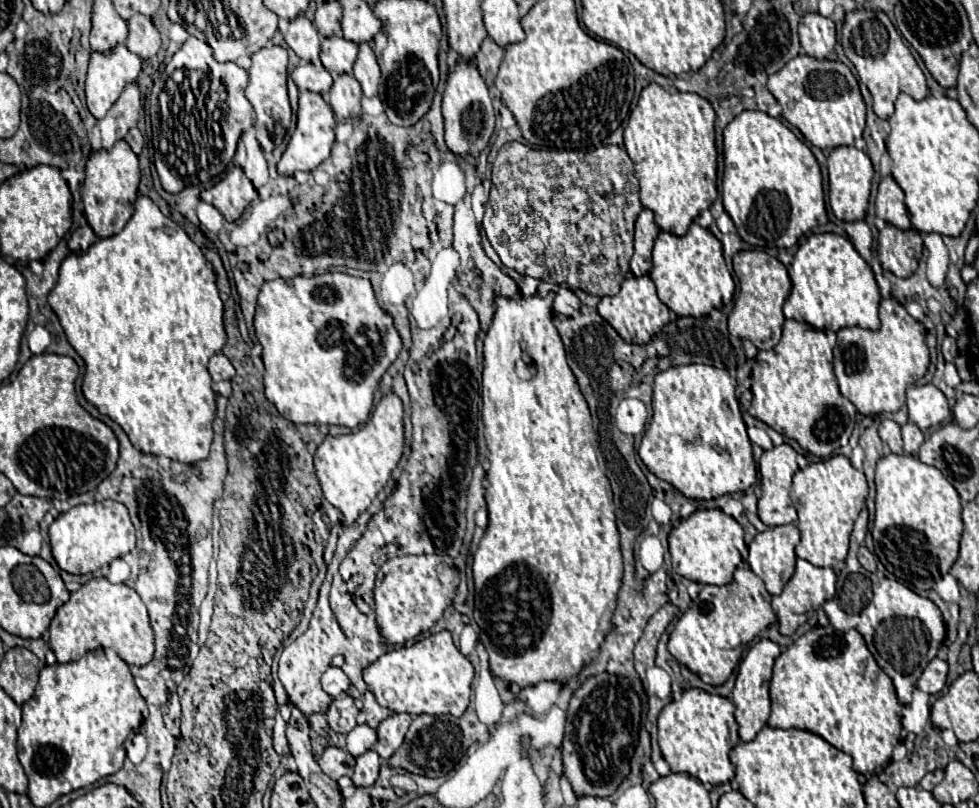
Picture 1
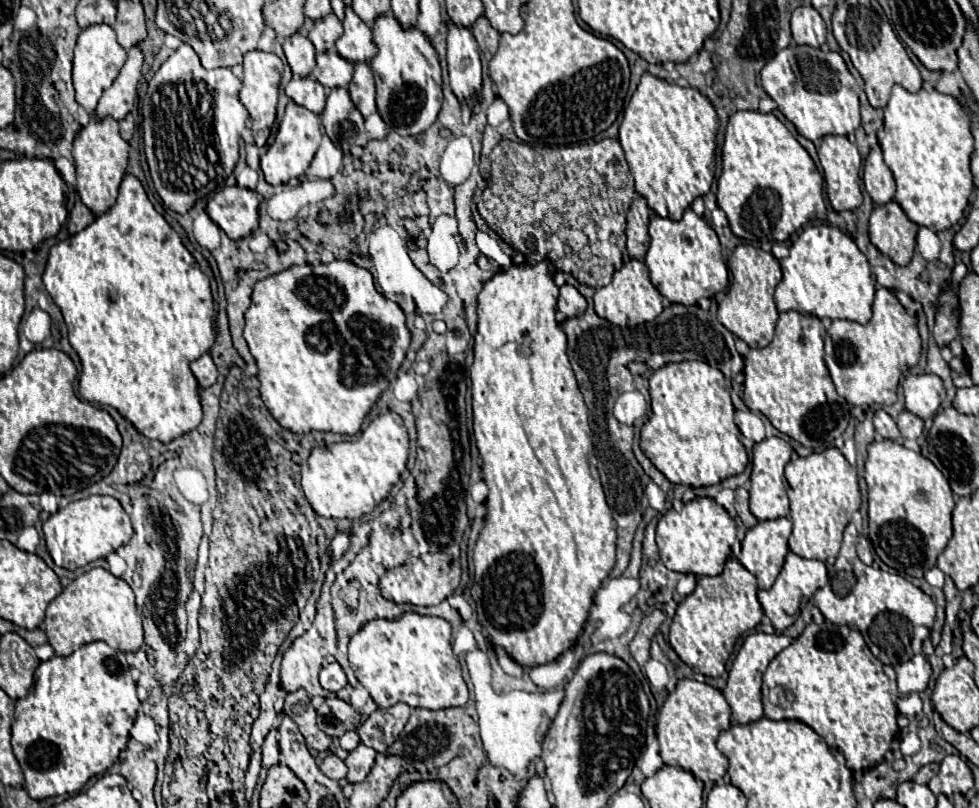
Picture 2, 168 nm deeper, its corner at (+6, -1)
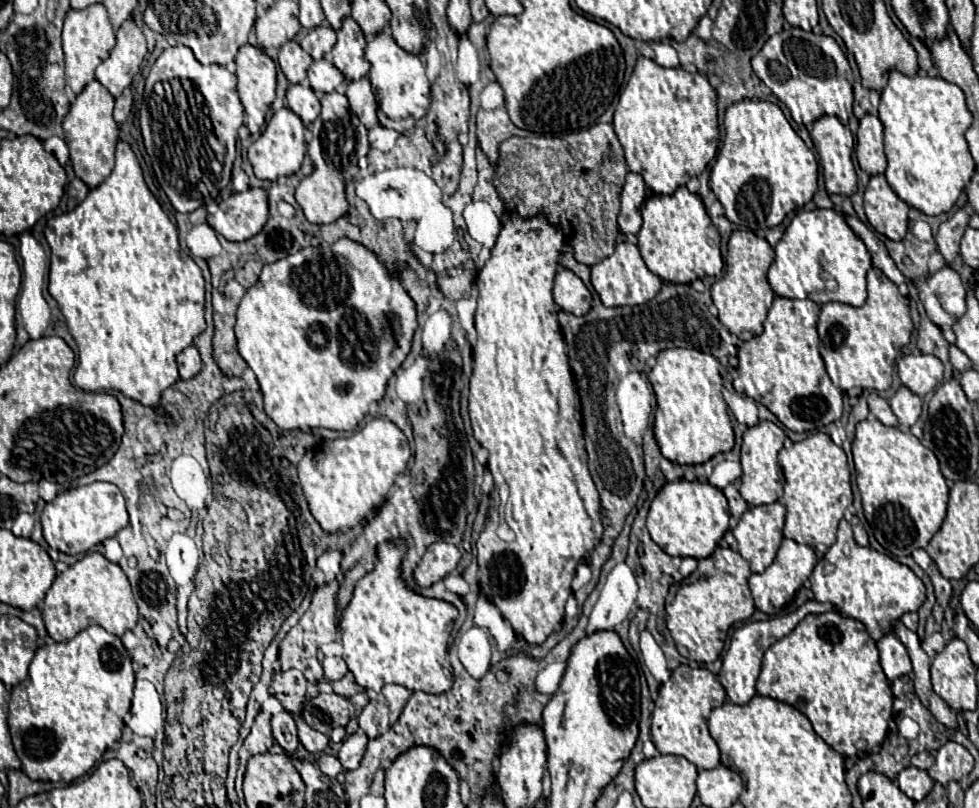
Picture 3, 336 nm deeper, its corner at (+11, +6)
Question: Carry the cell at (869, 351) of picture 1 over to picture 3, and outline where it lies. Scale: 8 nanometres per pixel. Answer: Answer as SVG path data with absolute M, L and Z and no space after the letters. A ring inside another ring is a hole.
M879 269L867 273L869 297L863 307L845 303L825 303L819 313L819 353L835 387L849 391L853 387L869 391L885 391L891 387L893 365L899 351L909 343L913 323L909 315L909 299L903 297L893 281Z

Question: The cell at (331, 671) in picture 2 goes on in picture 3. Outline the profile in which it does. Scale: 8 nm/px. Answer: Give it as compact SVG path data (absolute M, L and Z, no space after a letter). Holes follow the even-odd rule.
M325 657L323 671L325 671L327 681L339 681L347 673L347 665L341 657Z

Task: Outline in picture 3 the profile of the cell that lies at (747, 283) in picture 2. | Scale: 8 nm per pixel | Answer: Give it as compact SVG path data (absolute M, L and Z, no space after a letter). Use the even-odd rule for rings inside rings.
M733 231L727 243L727 269L725 275L711 285L711 297L719 311L719 321L739 339L751 339L763 331L763 321L773 303L773 289L767 281L767 271L775 259L775 249L767 239L751 231Z

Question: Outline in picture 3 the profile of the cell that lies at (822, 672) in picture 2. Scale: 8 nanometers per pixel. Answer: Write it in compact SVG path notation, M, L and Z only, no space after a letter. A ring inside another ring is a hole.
M839 611L821 615L807 615L789 635L775 641L763 657L763 669L757 679L757 693L779 701L785 701L809 717L815 733L827 741L843 757L859 753L857 743L865 741L865 751L879 747L889 731L889 719L893 717L893 693L887 685L887 677L879 665L879 651L869 637L865 625L853 617L845 617Z

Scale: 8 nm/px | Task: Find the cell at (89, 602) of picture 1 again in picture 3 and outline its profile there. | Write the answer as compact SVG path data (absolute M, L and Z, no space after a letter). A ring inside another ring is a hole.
M87 553L67 571L59 573L43 601L43 621L47 633L55 641L69 641L89 625L101 625L109 633L121 637L137 625L137 603L131 585L117 563L111 563L101 553Z

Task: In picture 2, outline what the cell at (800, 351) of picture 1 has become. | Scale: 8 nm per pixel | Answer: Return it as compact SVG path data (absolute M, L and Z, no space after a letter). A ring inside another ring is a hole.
M792 310L782 312L774 340L766 348L750 350L744 358L744 404L752 412L764 414L776 430L814 452L832 448L850 420L848 402L836 394L824 364L825 335L821 320Z

